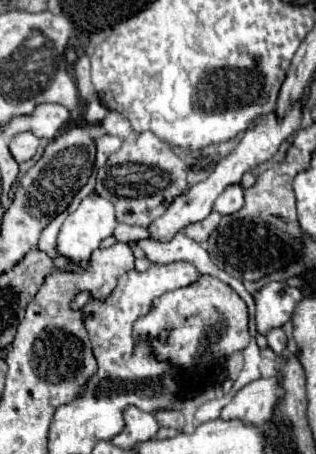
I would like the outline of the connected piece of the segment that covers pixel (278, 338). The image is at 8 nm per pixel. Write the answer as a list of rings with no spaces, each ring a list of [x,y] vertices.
[[[274,328],[274,330],[270,330],[270,334],[266,336],[266,340],[268,340],[268,346],[280,356],[284,350],[286,350],[286,334],[284,334],[284,330],[282,328]]]

